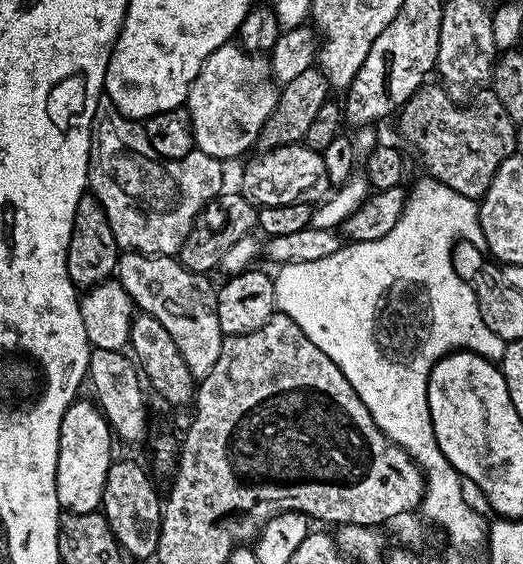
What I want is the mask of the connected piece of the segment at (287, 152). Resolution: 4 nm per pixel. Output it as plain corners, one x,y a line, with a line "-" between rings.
304,144
276,146
273,150
258,153
258,158
245,170
241,178
240,193
258,207
278,206
302,201
313,190
317,200
330,193
329,177
324,157

